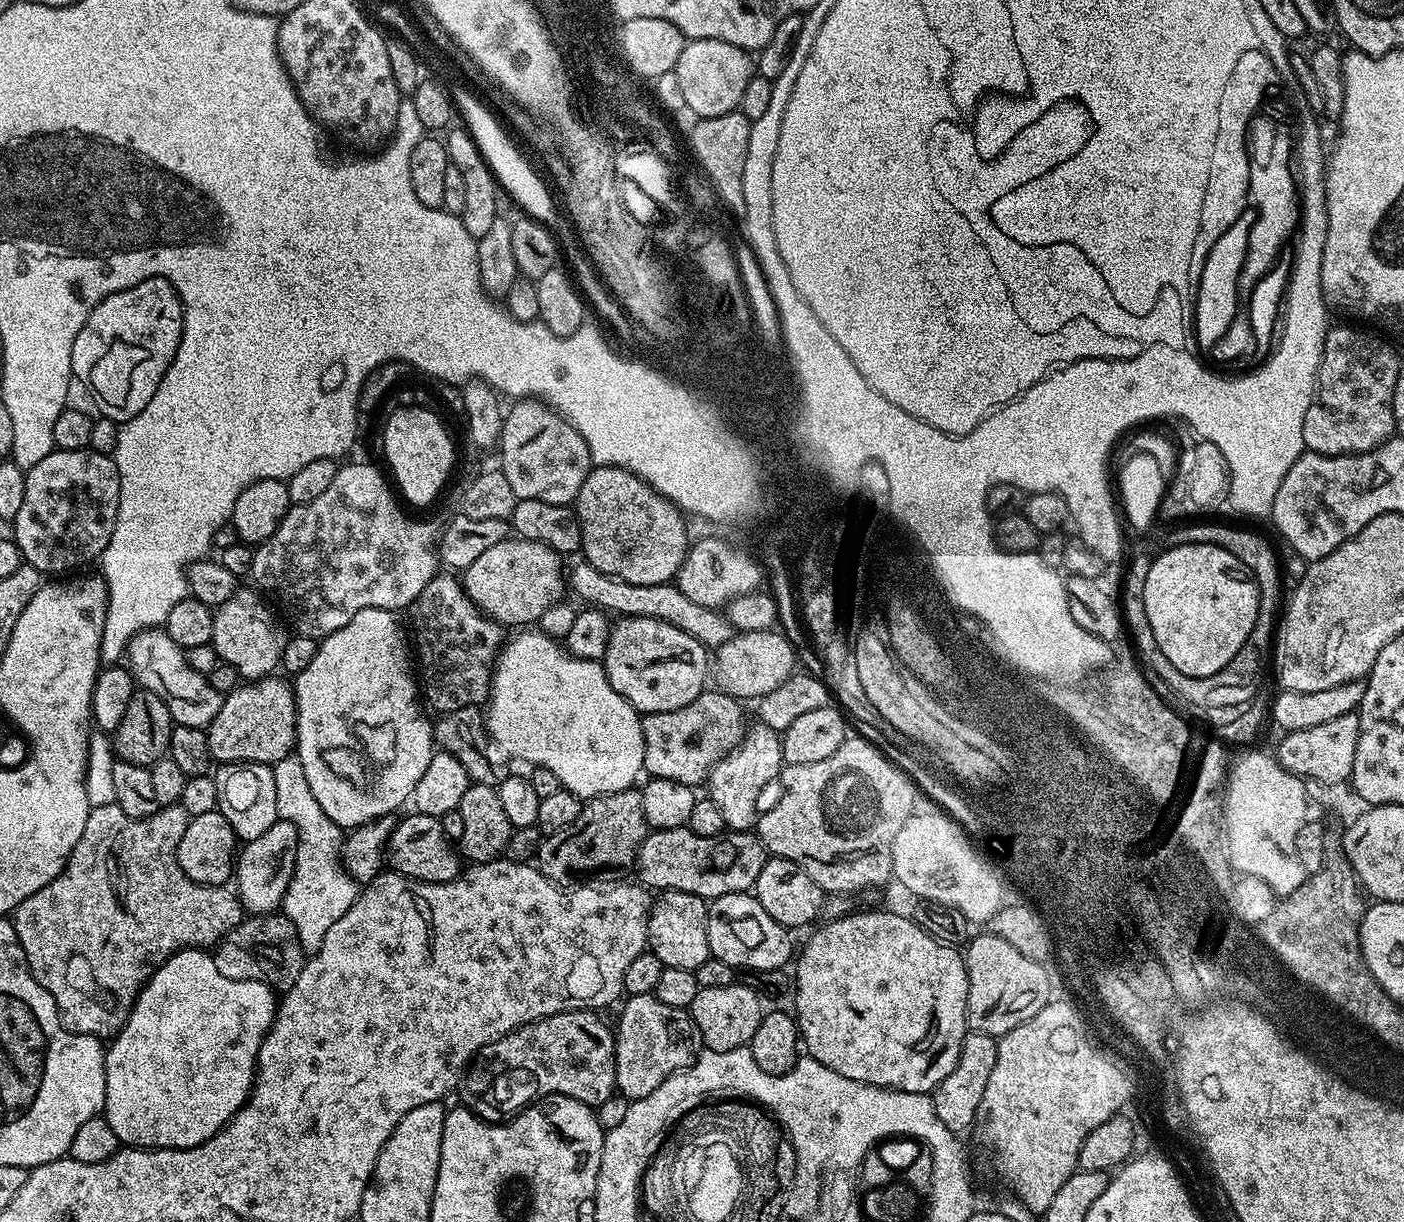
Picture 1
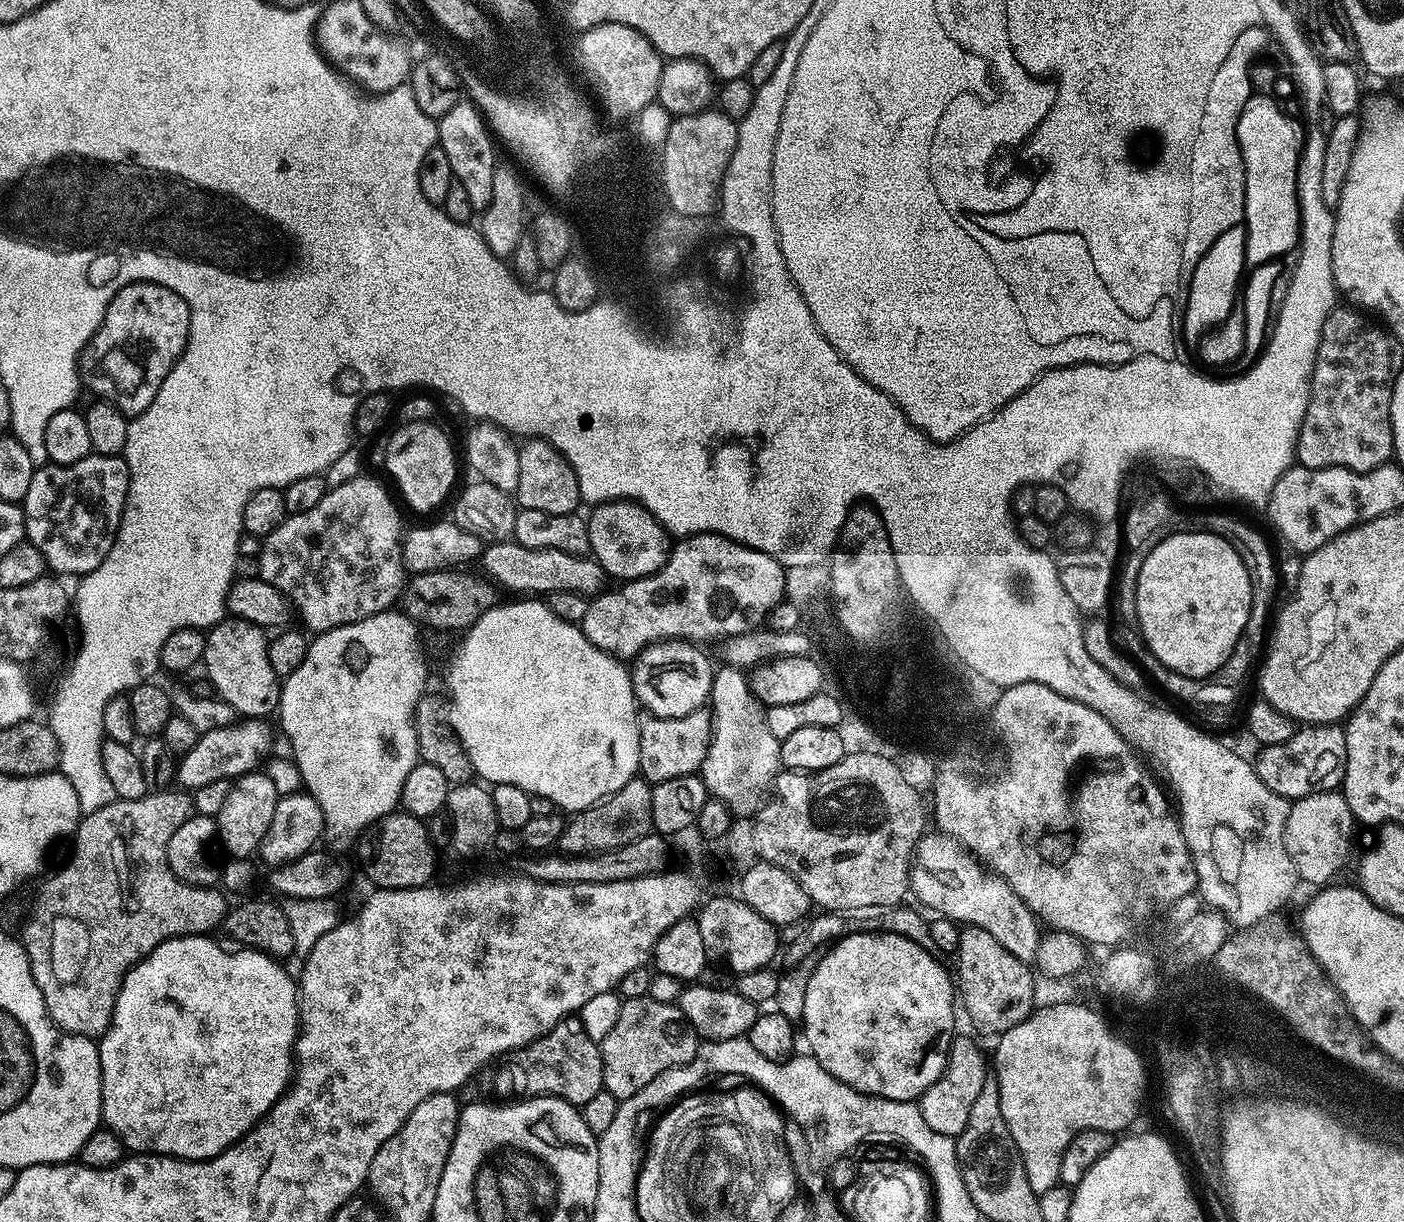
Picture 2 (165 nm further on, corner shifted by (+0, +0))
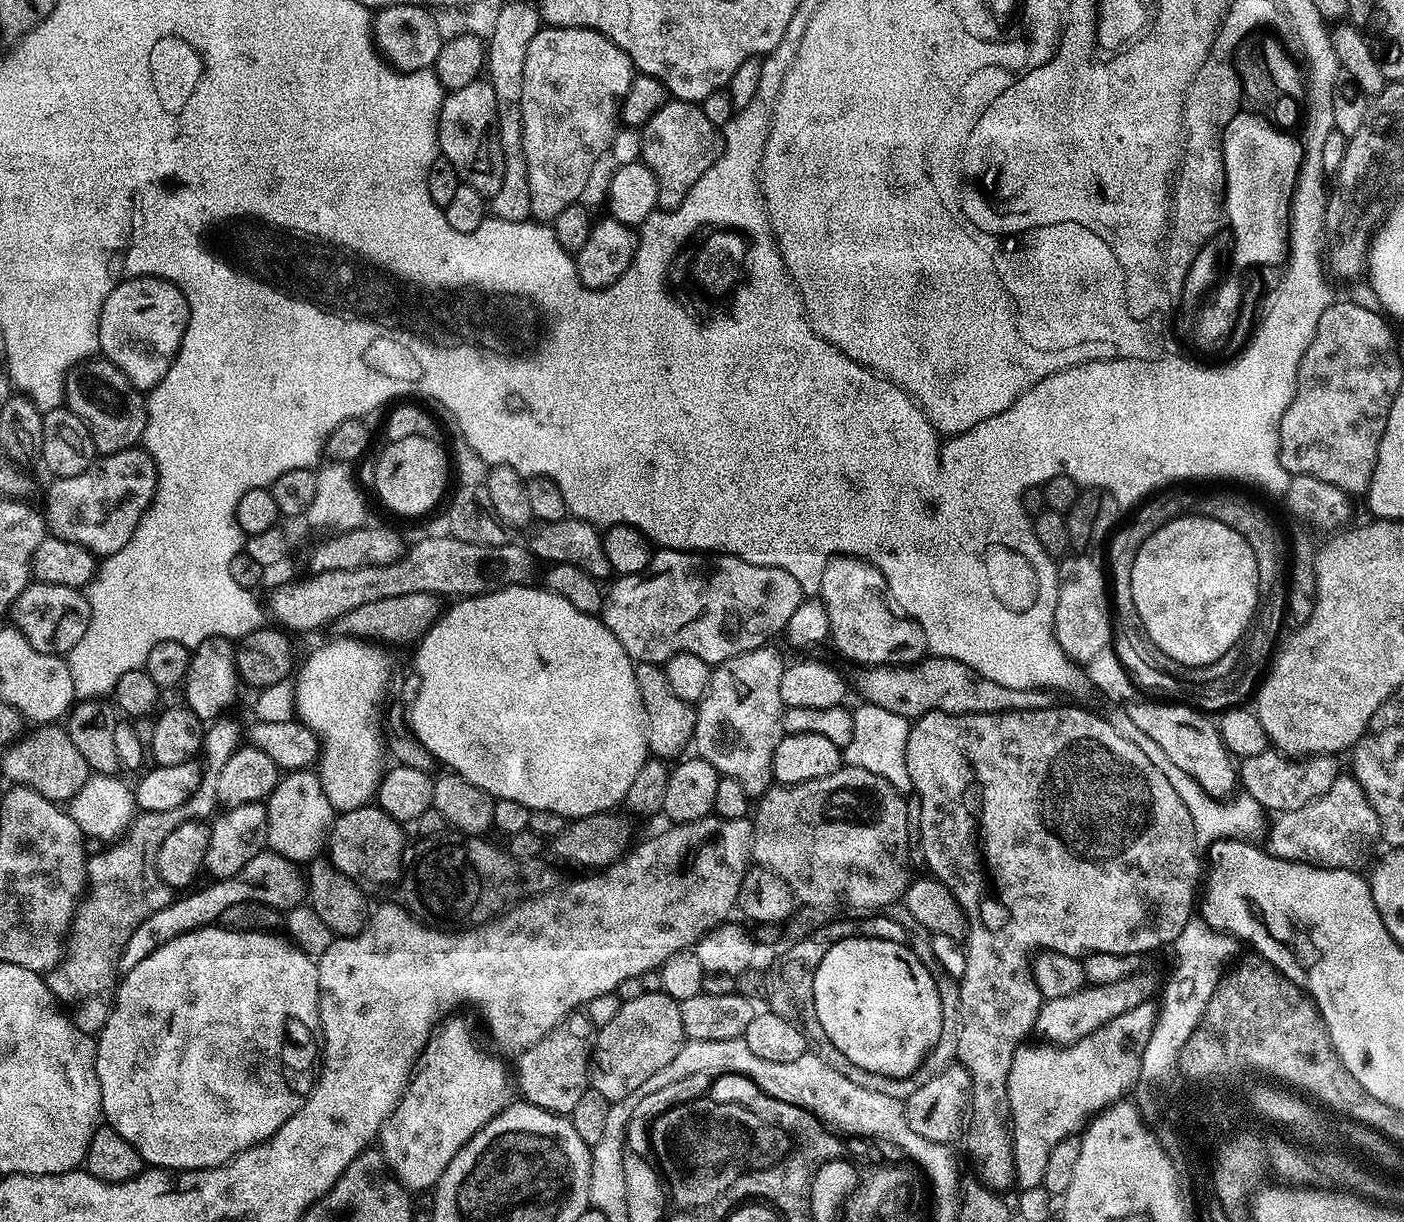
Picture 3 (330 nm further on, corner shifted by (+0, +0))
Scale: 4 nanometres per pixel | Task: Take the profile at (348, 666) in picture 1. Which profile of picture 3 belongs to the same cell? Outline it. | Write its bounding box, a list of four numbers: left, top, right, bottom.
[294,638,392,813]

